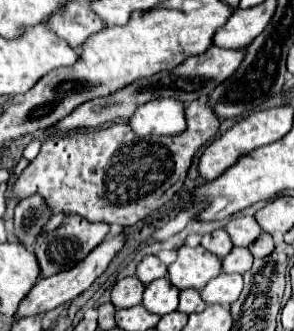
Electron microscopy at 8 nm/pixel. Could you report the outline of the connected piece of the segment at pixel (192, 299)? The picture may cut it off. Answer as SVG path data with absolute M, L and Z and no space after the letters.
M183 289L179 295L179 311L183 313L199 313L207 307L207 303L201 299L201 293L197 289Z

